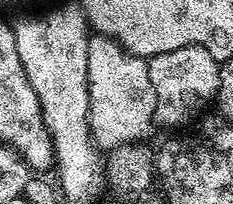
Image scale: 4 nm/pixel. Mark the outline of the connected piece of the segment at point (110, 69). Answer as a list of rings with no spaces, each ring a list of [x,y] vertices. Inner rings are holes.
[[[99,35],[89,36],[88,39],[88,130],[92,132],[93,142],[101,150],[117,149],[123,145],[134,145],[145,140],[151,129],[154,129],[156,119],[156,96],[154,95],[154,83],[150,83],[150,71],[148,70],[148,62],[145,58],[135,57],[133,53],[127,53],[123,47],[114,39],[102,37]]]

